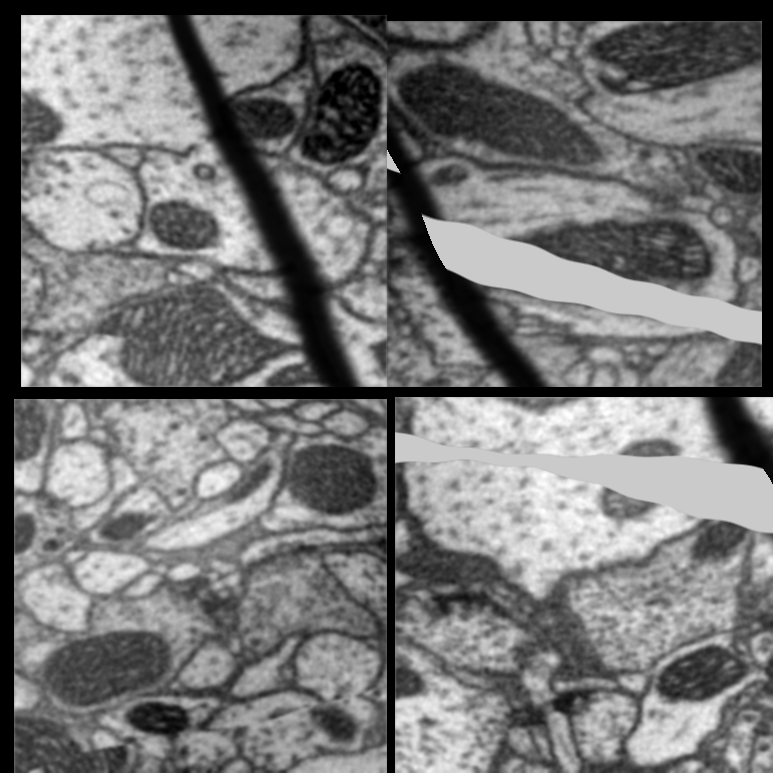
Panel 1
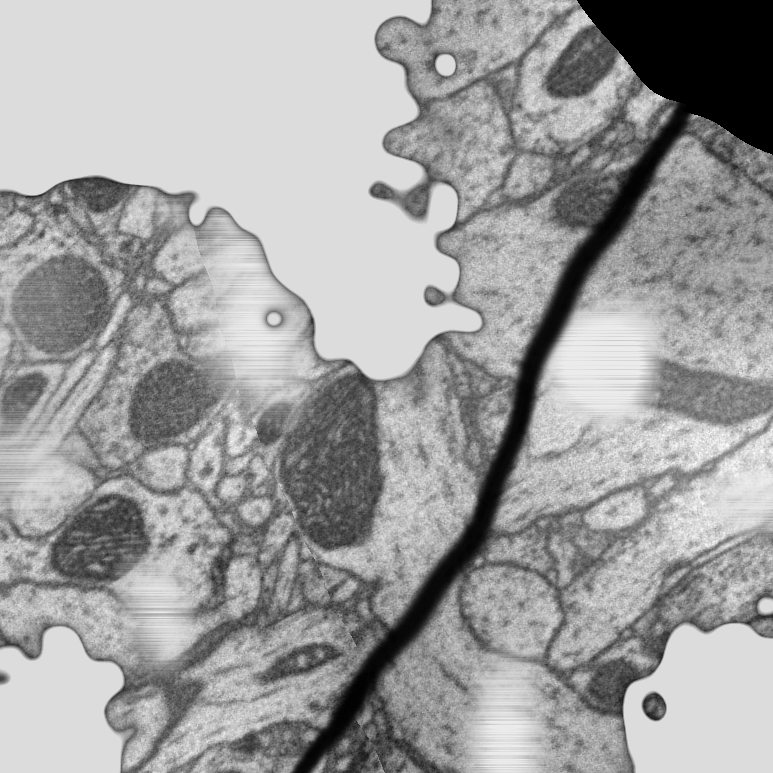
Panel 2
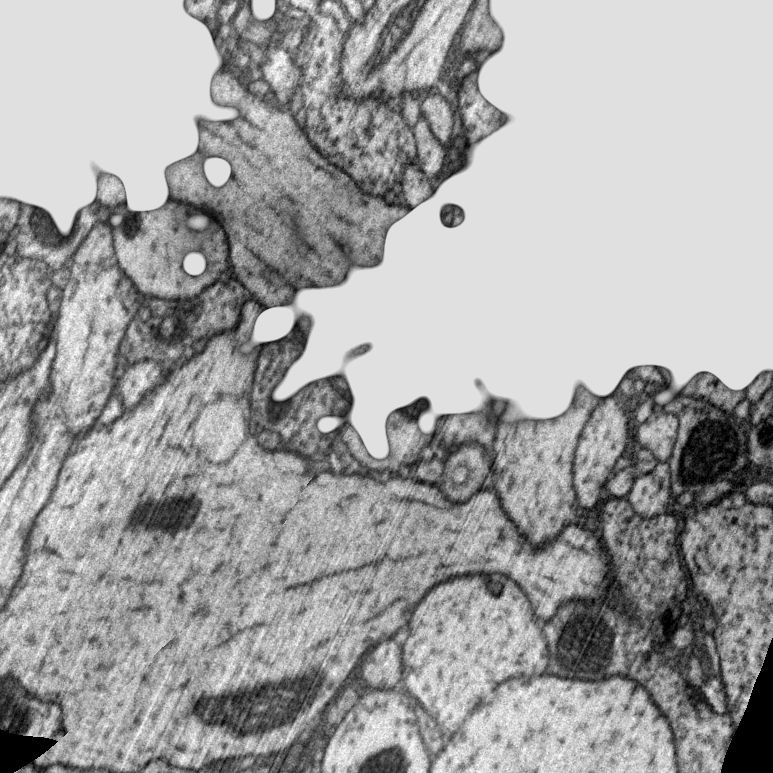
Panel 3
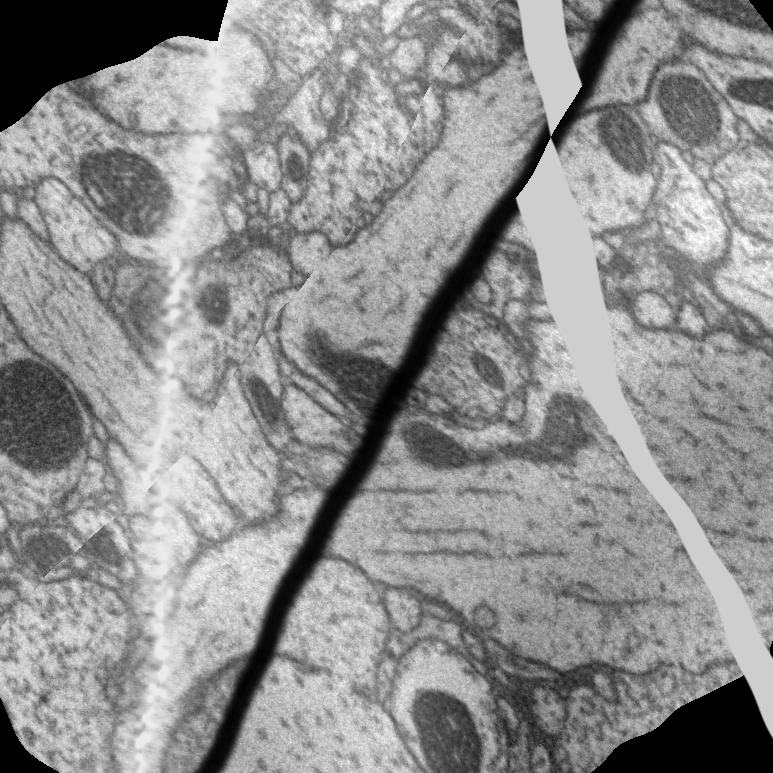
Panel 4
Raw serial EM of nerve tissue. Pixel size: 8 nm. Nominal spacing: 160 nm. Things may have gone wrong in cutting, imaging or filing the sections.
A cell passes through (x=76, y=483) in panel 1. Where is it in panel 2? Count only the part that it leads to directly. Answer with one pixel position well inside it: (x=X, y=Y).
(x=136, y=219)

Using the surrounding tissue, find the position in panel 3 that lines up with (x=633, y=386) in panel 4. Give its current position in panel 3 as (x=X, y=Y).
(x=185, y=461)

